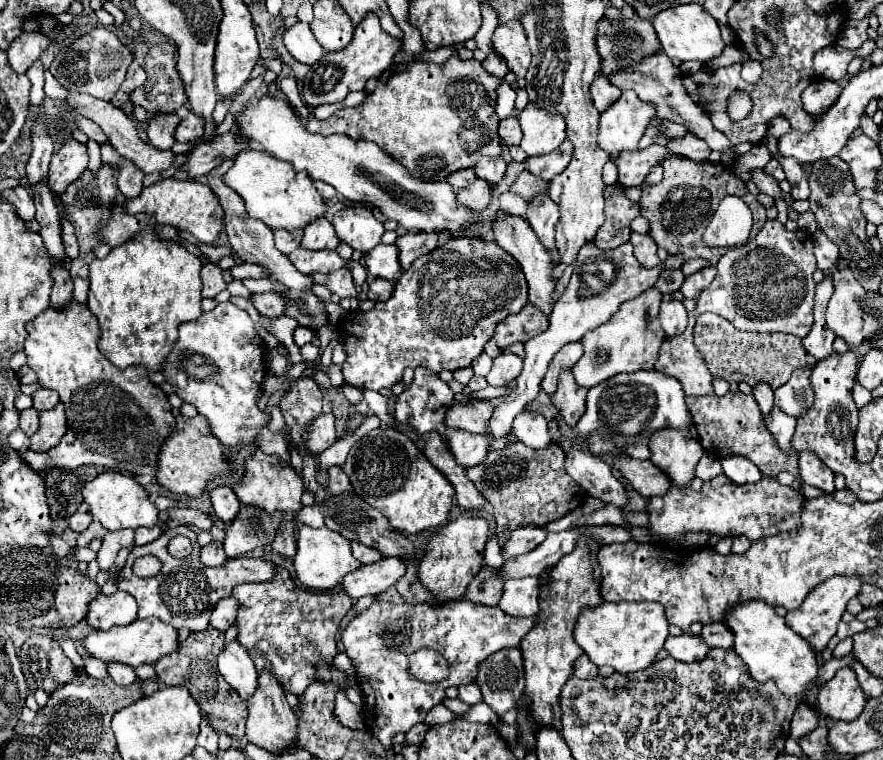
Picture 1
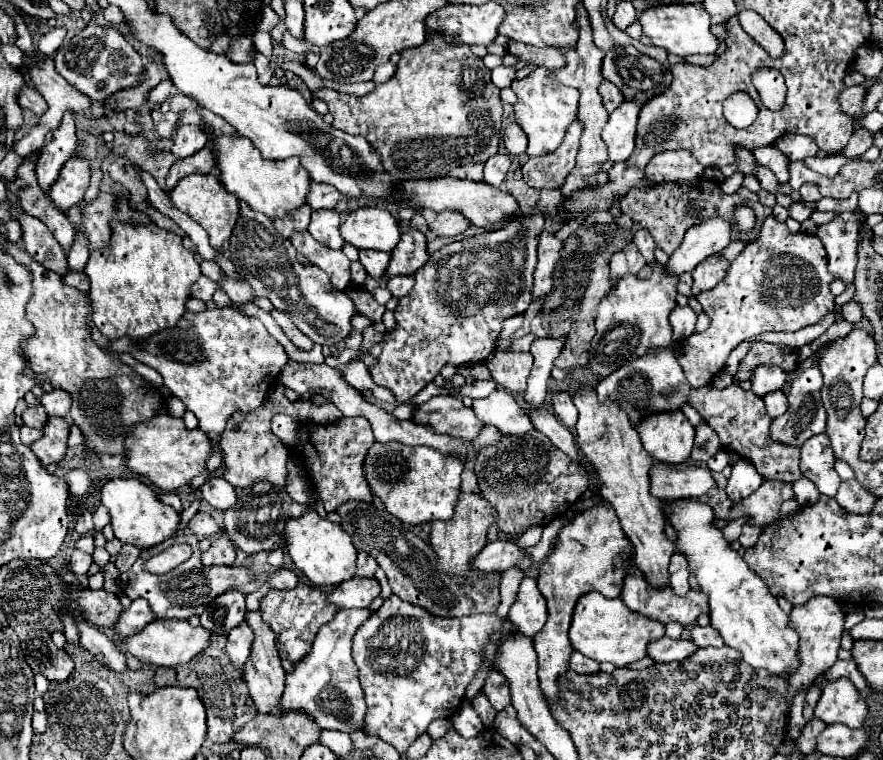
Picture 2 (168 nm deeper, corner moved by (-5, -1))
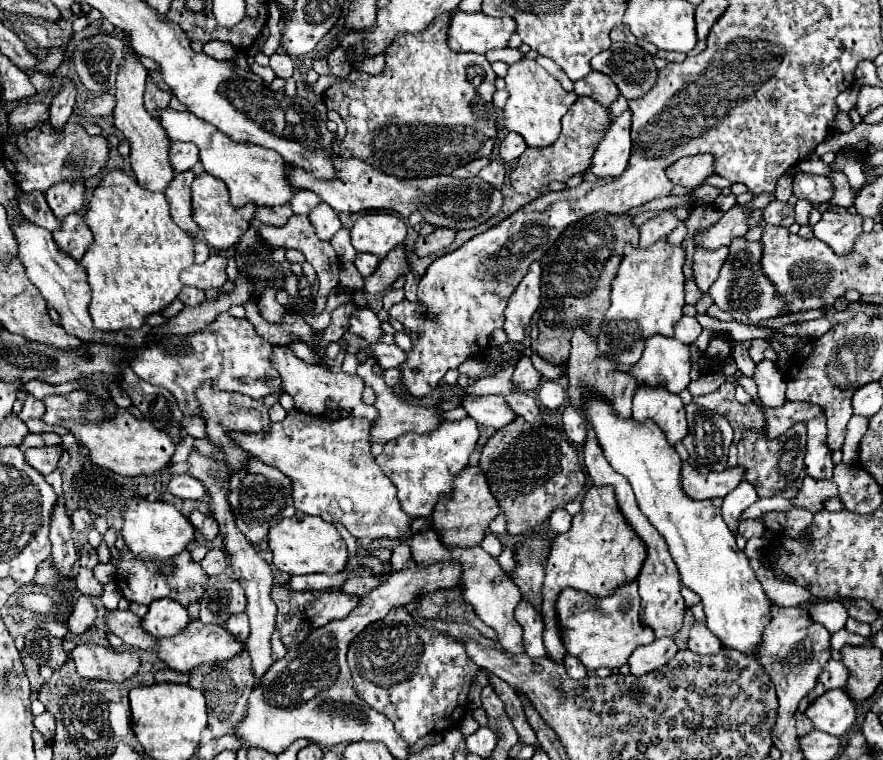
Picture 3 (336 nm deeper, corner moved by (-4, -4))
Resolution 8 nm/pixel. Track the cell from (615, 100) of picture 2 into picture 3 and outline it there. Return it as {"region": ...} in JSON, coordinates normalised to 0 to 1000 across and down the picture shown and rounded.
{"region":[[[669,93],[665,101],[651,107],[650,121],[653,125],[665,125],[665,128],[674,130],[683,141],[692,141],[701,128],[699,112],[687,99],[678,96],[678,93]]]}

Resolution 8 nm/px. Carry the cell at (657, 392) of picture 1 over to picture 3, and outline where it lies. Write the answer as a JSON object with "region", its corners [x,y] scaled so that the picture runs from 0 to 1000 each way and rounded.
{"region":[[[740,441],[733,446],[726,472],[710,488],[721,507],[751,509],[758,517],[769,520],[783,501],[783,459],[780,454]]]}

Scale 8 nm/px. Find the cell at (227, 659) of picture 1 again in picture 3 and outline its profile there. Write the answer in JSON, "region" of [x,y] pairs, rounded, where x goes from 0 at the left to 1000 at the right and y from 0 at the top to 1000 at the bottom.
{"region":[[[271,807],[271,809],[262,809],[259,817],[257,817],[257,830],[268,836],[268,841],[273,841],[273,846],[282,838],[282,817],[280,817],[280,809],[277,807]]]}

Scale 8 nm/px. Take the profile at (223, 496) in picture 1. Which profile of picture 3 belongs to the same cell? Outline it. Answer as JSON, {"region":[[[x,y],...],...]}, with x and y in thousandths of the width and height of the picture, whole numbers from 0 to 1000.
{"region":[[[198,625],[191,638],[189,638],[191,649],[196,649],[198,654],[205,657],[234,657],[234,646],[232,638],[225,630],[219,630],[216,625]]]}

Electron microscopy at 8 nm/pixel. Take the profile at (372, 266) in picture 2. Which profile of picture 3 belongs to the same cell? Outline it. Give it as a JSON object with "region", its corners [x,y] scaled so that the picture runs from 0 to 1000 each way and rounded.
{"region":[[[404,333],[402,351],[404,351],[404,357],[407,357],[411,364],[422,362],[427,346],[429,346],[429,338],[427,338],[427,336],[420,336],[420,333]]]}

